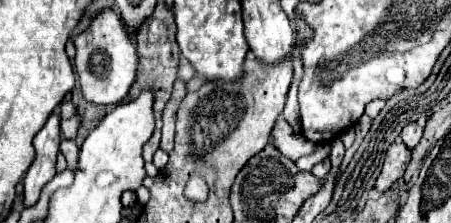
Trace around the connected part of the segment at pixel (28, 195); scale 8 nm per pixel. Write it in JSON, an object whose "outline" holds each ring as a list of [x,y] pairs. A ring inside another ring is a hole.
{"outline":[[[52,113],[42,131],[34,137],[36,161],[24,177],[24,207],[36,205],[42,187],[56,175],[56,155],[60,141],[60,117],[58,113]]]}

